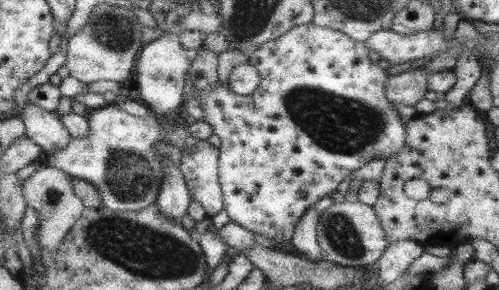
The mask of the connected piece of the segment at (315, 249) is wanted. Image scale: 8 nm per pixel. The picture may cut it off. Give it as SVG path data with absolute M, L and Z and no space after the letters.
M331 196L311 206L309 212L298 222L292 249L312 261L325 260L324 250L319 240L319 224L322 223L323 213L335 203L337 199Z

